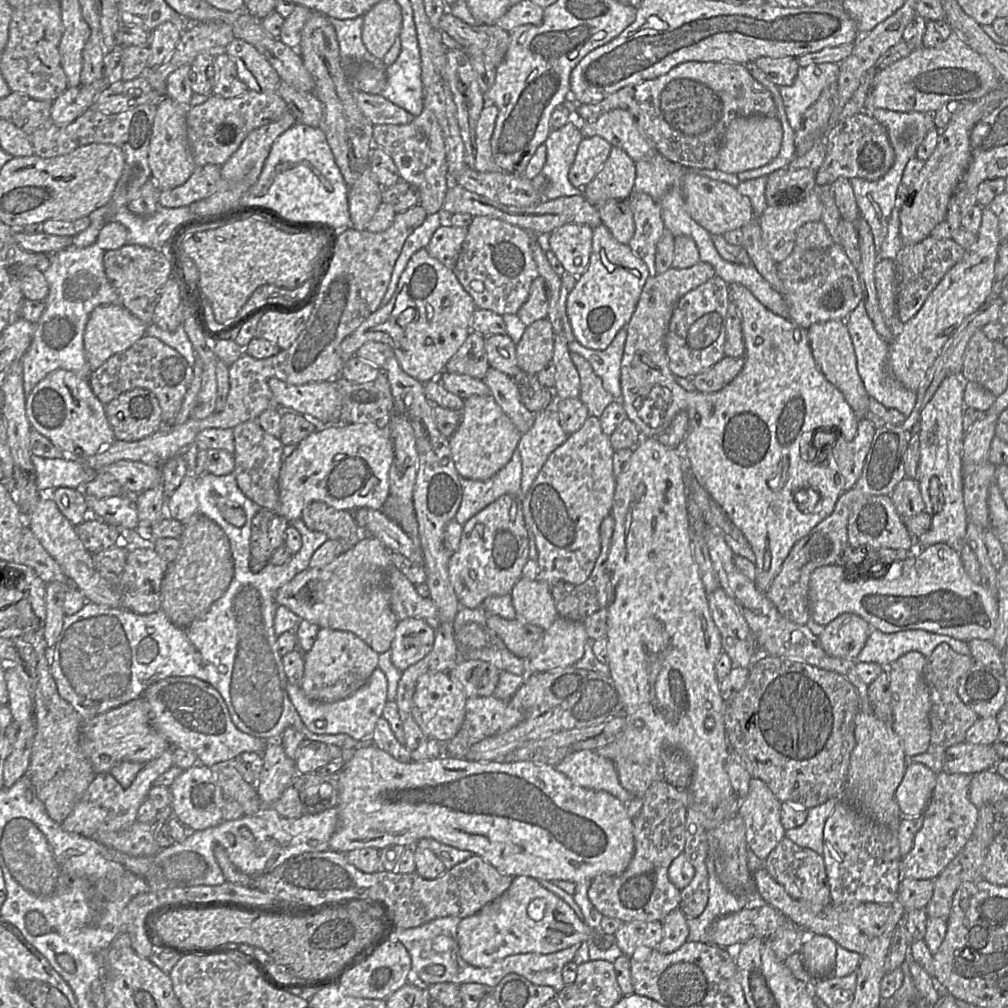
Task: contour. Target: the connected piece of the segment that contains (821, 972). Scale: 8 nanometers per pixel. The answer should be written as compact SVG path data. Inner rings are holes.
M811 934L804 940L801 960L814 979L832 976L836 961L836 942L828 936Z

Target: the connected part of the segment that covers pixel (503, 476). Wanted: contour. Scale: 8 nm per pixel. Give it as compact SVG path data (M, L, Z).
M517 449L509 462L487 480L461 478L462 500L454 520L460 524L505 494L518 496L521 487L522 461Z

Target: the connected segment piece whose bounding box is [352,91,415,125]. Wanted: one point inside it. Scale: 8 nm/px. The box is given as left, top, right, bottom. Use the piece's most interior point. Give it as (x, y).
(379, 110)

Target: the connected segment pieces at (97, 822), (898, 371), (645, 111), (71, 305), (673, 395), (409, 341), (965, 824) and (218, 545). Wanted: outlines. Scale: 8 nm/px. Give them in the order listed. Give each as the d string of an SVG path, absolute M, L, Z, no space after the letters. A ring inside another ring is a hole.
M170 746L158 758L145 764L127 788L123 788L109 773L96 775L72 812L61 823L62 829L83 837L94 838L98 832L118 831L131 826L137 821L138 809L148 797L155 780L173 766L173 752L174 747Z
M983 207L982 209L982 220L981 225L979 228L979 231L977 233L977 240L975 244L966 251L966 255L964 258L957 263L955 266L953 266L942 278L942 280L939 282L939 284L936 286L936 288L930 293L926 301L924 302L923 306L920 308L918 313L912 317L908 322L899 325L898 330L893 331L893 340L889 344L889 371L905 388L909 389L912 392L915 392L918 390L919 386L923 382L923 380L926 377L927 371L930 369L930 367L934 364L938 356L940 355L943 347L948 342L948 340L951 338L951 336L956 332L956 330L962 325L962 323L965 321L965 319L973 314L976 310L978 310L987 300L993 285L995 283L995 265L998 257L998 249L1000 246L1000 239L999 239L999 222L998 218L995 215L995 213L988 207Z
M686 62L665 75L621 88L597 103L576 104L576 118L594 122L614 109L629 111L642 134L667 160L688 169L716 169L718 154L730 123L739 117L763 115L777 117L777 108L770 91L760 84L743 64L734 62Z
M96 243L84 247L73 246L50 254L50 265L44 272L49 292L44 300L45 309L35 324L35 332L31 345L21 358L23 364L23 388L28 396L34 387L50 373L63 369L74 372L81 378L87 379L91 372L86 361L84 350L84 331L91 312L100 305L120 304L119 296L106 276L103 257L106 251Z
M700 261L698 264L685 269L676 269L672 266L666 272L649 277L646 280L635 311L625 328L627 332L627 338L625 341L625 347L621 361L621 403L625 409L627 419L636 425L642 438L657 438L669 427L672 420L679 412L684 411L687 413L688 423L681 451L687 464L688 473L708 492L711 498L723 509L730 521L742 532L744 537L749 542L756 558L754 563L756 567L756 578L754 580L754 584L761 593L765 593L770 587L774 578L779 573L784 560L789 555L793 546L801 538L806 536L817 524L826 519L833 512L838 499L844 492L844 479L835 465L833 450L835 446L832 444L835 442L835 440L837 440L838 444L841 440L846 443L853 441L857 434L859 419L846 401L842 392L833 384L831 384L819 369L812 355L808 339L808 330L791 321L789 318L785 319L768 310L752 295L752 293L747 288L740 284L729 284L729 296L730 302L733 302L736 305L741 318L741 326L745 345L745 353L743 356L744 365L742 370L729 384L714 393L686 391L681 385L679 385L676 377L672 374L669 368L666 354L665 338L669 322L680 298L709 279L713 278L715 275L716 273L710 264ZM817 433L821 433L827 437L825 443L826 445L820 449L813 445L813 437ZM784 461L788 462L786 482L780 489L769 488L767 483L773 474L776 474L777 478L781 478ZM801 490L803 490L803 493L806 493L807 496L803 496L803 498L799 497L797 499L796 494Z
M427 248L410 258L389 303L371 314L351 335L340 344L343 361L355 356L357 350L368 342L381 342L391 347L401 368L421 383L438 377L445 371L448 360L464 343L471 332L471 320L476 310L471 296L460 284L453 270L431 257Z
M937 773L932 797L923 813L923 825L917 832L911 851L901 859L902 878L935 880L970 839L980 808L969 798L972 775Z
M195 513L181 523L180 551L178 557L168 564L160 597L161 611L171 623L186 628L224 594L234 575L234 563L228 537L216 522L201 513Z

